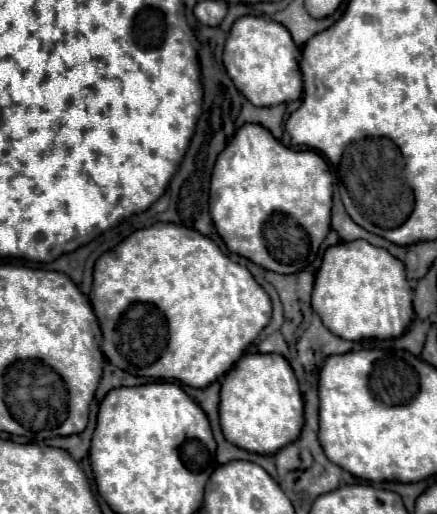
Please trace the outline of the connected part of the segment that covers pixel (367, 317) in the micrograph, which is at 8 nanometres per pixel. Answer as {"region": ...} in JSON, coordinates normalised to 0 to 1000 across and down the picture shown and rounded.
{"region":[[[842,469],[773,473],[741,492],[737,519],[723,531],[714,601],[783,660],[897,660],[915,656],[943,625],[943,558],[934,554],[920,508],[902,504],[883,484],[856,481]]]}

